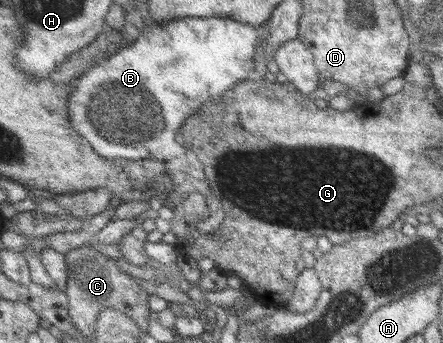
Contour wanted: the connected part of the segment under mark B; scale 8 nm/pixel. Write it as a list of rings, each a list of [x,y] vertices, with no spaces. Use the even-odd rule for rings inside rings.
[[[195,17],[152,23],[139,33],[137,39],[128,42],[128,45],[115,51],[112,56],[98,61],[74,81],[74,91],[68,95],[67,103],[70,125],[103,158],[142,160],[151,157],[164,163],[176,195],[186,199],[189,193],[198,192],[206,197],[210,221],[206,221],[206,227],[200,227],[200,231],[217,231],[228,221],[228,217],[223,205],[212,197],[205,177],[203,158],[189,152],[175,137],[185,120],[198,109],[203,109],[208,102],[218,99],[219,95],[237,83],[256,77],[253,57],[259,36],[260,30],[250,24],[226,18]]]

